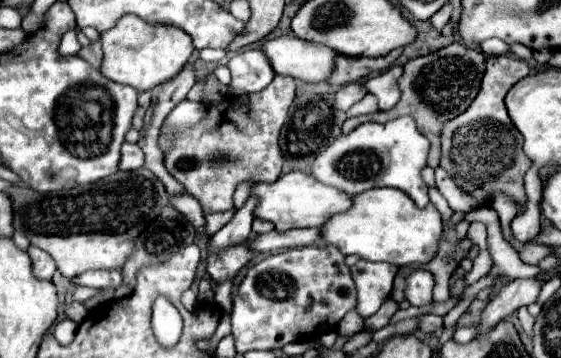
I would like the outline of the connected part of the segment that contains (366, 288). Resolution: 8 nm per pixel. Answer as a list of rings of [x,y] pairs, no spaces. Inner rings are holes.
[[[360,260],[352,266],[352,276],[358,286],[356,312],[362,318],[370,318],[372,314],[376,314],[382,302],[390,298],[396,272],[398,272],[398,266],[388,262]]]

